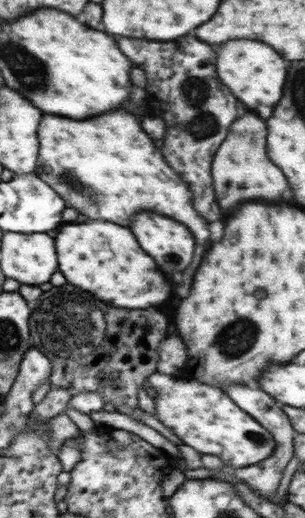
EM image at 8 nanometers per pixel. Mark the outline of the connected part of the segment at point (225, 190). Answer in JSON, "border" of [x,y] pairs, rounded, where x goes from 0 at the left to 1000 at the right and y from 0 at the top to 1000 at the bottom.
{"border":[[[803,220],[764,236],[764,251],[751,251],[751,266],[738,266],[738,282],[711,292],[711,305],[698,305],[695,365],[711,367],[711,382],[725,382],[725,405],[757,405],[764,398],[810,390],[810,386],[908,386],[928,367],[941,363],[934,340],[908,320],[895,320],[869,301],[869,243],[862,232],[843,224]]]}

